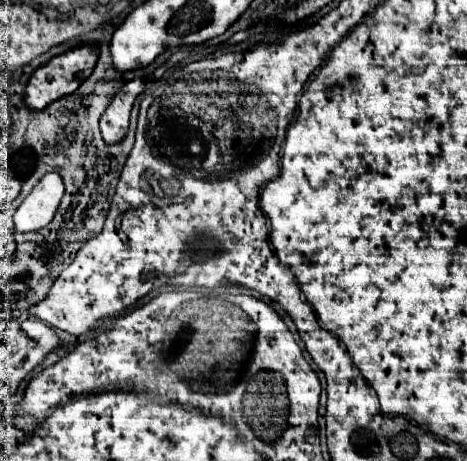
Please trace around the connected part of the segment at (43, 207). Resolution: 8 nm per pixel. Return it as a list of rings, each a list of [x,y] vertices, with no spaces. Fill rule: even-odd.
[[[56,172],[46,174],[14,214],[16,232],[40,230],[54,218],[64,196],[64,182]]]

